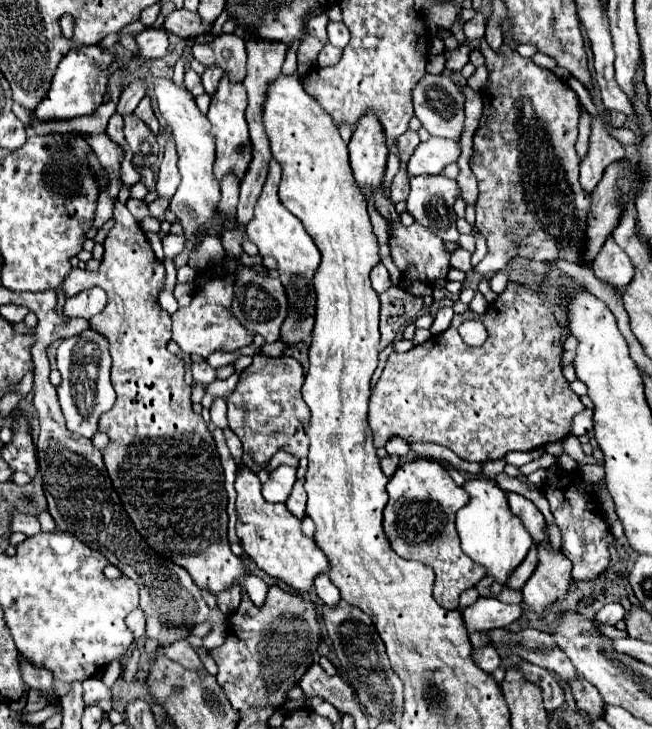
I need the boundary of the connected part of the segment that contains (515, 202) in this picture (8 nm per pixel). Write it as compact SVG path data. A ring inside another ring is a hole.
M481 39L479 49L485 57L489 79L481 91L485 109L473 137L471 171L479 181L475 227L487 239L489 251L485 259L475 267L475 271L481 275L493 275L505 269L505 265L519 255L533 261L551 263L555 259L565 259L579 263L585 247L585 221L591 205L591 195L585 193L579 185L579 157L575 153L579 97L553 71L521 57L507 43L503 43L495 51L485 39Z

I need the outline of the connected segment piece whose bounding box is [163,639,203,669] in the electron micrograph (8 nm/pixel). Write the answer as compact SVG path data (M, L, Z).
M177 641L175 645L165 645L163 647L163 653L169 657L169 659L173 659L173 661L177 661L177 663L181 663L183 667L187 667L187 669L201 669L203 665L201 665L201 661L199 661L199 655L195 653L195 649L189 645L189 641Z

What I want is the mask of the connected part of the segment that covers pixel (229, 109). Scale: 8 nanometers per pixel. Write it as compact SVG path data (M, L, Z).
M227 75L219 81L219 87L215 95L211 97L211 107L207 113L207 119L211 123L211 135L215 137L217 143L217 159L215 159L215 177L221 181L227 173L237 175L239 179L245 175L249 161L251 161L251 141L249 141L249 129L245 121L245 109L247 109L247 91L245 87L231 85L227 81Z

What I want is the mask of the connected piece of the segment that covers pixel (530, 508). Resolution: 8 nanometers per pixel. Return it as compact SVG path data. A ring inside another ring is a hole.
M507 493L507 499L511 501L511 511L523 521L525 529L531 533L531 537L539 543L543 541L543 527L545 527L545 517L541 515L541 511L525 497L517 495L517 493Z

